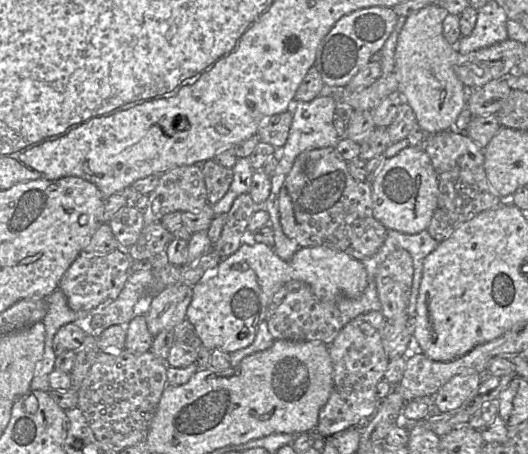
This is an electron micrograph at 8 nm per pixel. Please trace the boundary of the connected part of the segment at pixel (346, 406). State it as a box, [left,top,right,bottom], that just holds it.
[315,311,389,438]

